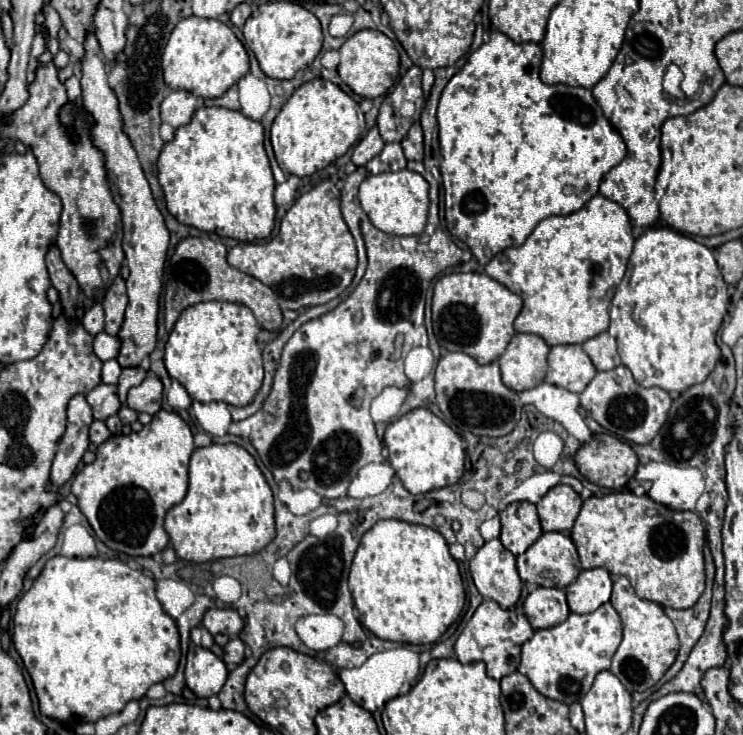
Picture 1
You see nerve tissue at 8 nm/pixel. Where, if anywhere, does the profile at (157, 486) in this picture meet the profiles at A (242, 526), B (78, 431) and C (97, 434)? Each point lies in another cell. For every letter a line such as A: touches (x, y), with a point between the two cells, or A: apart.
A: touches (180, 501)
B: touches (74, 474)
C: touches (104, 441)

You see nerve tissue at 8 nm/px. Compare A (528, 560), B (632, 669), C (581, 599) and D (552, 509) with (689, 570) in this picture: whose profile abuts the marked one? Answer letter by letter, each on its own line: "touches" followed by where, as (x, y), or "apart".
A: touches (577, 553)
B: touches (635, 590)
C: touches (599, 567)
D: touches (577, 515)

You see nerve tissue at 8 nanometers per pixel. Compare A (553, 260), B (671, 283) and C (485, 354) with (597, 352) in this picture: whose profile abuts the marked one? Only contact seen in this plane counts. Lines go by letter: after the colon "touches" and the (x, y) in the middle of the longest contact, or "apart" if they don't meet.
A: touches (593, 336)
B: touches (616, 346)
C: apart

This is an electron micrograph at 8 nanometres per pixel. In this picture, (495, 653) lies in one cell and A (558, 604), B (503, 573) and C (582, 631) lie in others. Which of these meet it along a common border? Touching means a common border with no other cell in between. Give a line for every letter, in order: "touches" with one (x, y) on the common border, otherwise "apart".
A: touches (527, 619)
B: touches (498, 603)
C: touches (521, 648)

